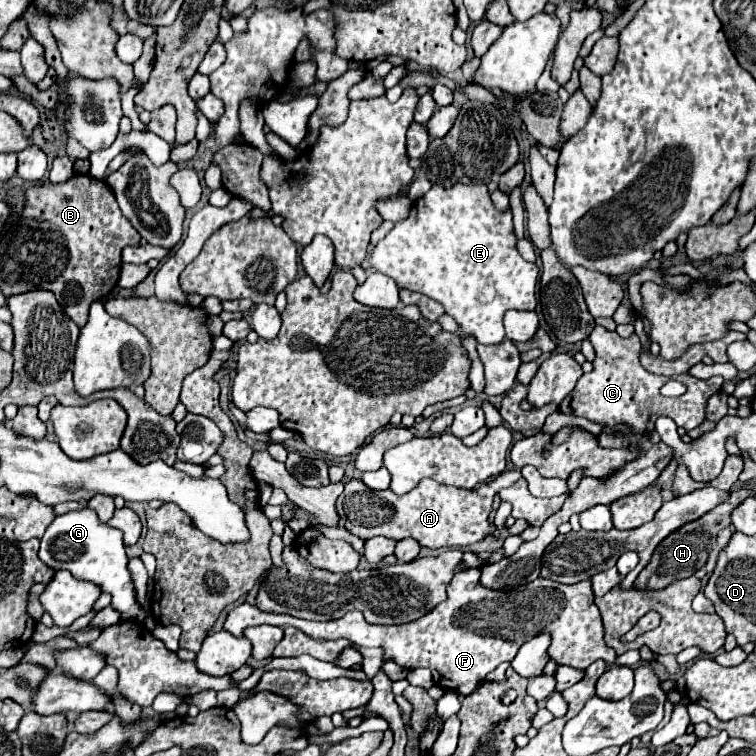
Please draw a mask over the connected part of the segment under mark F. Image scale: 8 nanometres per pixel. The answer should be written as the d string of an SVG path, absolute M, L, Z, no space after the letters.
M467 569L461 571L459 575L453 577L453 583L449 583L449 597L445 603L439 603L425 619L419 619L417 623L405 623L405 625L369 625L359 611L351 611L349 615L335 619L335 621L305 621L281 613L269 613L261 611L257 605L243 603L235 607L223 625L229 633L235 637L241 637L245 627L251 625L279 625L279 627L297 627L299 631L307 633L313 639L321 641L337 641L337 639L349 639L361 647L383 647L385 649L385 659L397 661L405 669L415 669L415 667L429 667L433 673L433 681L443 687L443 689L453 689L461 695L471 695L477 685L503 661L513 661L517 655L519 647L533 639L539 633L549 633L551 635L551 645L549 645L549 657L561 665L577 667L577 669L587 669L593 661L603 659L607 665L627 665L633 667L639 661L639 651L629 651L625 655L617 655L605 641L603 641L603 623L601 623L601 613L597 611L595 605L595 595L591 589L591 581L581 581L575 585L563 585L551 579L535 579L533 583L527 583L523 587L517 587L513 591L489 591L479 585L479 569Z

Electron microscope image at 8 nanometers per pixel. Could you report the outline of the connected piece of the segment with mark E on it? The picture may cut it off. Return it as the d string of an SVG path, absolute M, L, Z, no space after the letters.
M433 185L431 191L417 199L405 221L395 223L391 233L379 241L369 257L371 267L393 277L399 287L419 291L445 307L463 329L483 345L499 345L505 339L503 315L509 309L535 311L537 307L537 279L539 269L535 263L527 263L515 249L513 217L511 211L497 211L491 203L487 185L453 185L449 189Z

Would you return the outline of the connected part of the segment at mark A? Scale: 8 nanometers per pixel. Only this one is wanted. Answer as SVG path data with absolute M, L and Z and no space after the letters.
M505 471L503 475L499 475L497 479L475 487L473 491L465 491L459 487L447 487L441 485L433 479L423 479L413 491L405 493L405 495L395 495L391 489L385 491L373 491L369 487L365 487L363 481L359 479L351 479L349 483L345 483L345 491L339 495L337 499L337 511L339 517L343 521L343 525L347 527L349 533L361 537L361 539L369 539L375 537L377 533L389 533L389 539L399 541L405 537L413 537L415 541L419 541L423 547L431 547L431 549L439 549L439 547L457 547L457 545L473 545L483 541L487 535L491 535L495 531L495 527L489 523L489 513L493 507L493 497L505 489L511 487L515 481L521 479L519 471Z

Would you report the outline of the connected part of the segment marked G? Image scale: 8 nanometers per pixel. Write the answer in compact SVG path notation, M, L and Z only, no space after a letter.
M85 507L81 511L57 515L57 519L47 527L45 535L41 537L39 559L55 571L67 569L73 573L75 579L91 581L91 583L99 585L103 593L109 593L113 597L111 607L121 615L123 621L135 621L135 623L143 625L145 619L151 615L151 611L143 609L137 601L133 577L127 567L129 557L125 553L123 533L119 529L113 529L113 527L101 523L91 509Z

